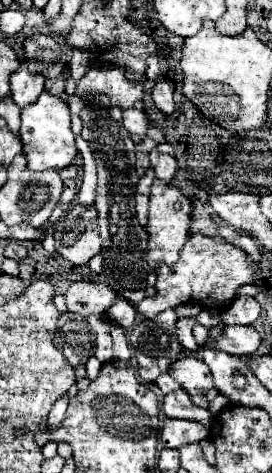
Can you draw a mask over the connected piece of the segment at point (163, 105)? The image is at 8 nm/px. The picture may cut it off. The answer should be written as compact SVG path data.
M168 79L158 81L152 87L152 103L165 115L174 113L174 83Z

